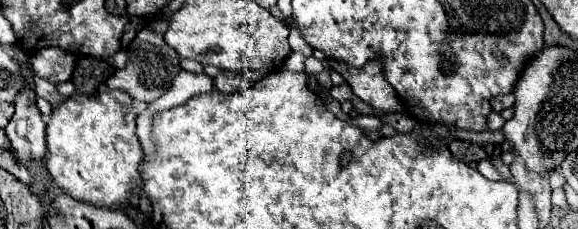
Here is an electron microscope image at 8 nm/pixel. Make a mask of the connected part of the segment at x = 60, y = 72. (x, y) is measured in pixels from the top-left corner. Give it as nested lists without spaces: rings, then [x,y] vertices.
[[[42,48],[30,56],[30,64],[40,78],[48,80],[50,84],[60,84],[72,78],[74,54],[60,48]]]

